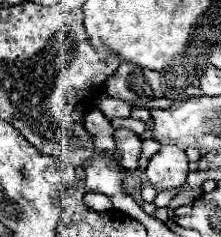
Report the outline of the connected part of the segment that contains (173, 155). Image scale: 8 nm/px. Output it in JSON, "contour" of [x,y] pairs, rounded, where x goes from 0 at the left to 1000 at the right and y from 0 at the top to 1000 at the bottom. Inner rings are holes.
{"contour":[[[742,612],[679,671],[661,738],[706,797],[787,797],[842,764],[851,738],[851,662],[833,629],[796,612]]]}

